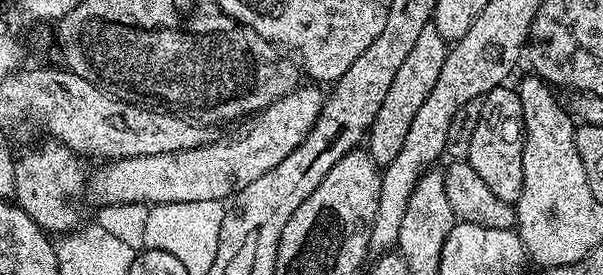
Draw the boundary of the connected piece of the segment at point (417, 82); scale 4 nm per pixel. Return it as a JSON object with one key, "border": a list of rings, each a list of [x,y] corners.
{"border":[[[428,22],[425,27],[422,27],[422,32],[418,35],[413,50],[406,55],[405,62],[398,67],[398,72],[394,75],[389,90],[386,91],[386,97],[366,137],[369,156],[377,166],[387,167],[402,149],[402,143],[405,142],[406,132],[410,129],[414,115],[418,113],[418,108],[422,107],[422,103],[430,95],[430,91],[434,89],[434,84],[441,75],[447,50],[447,42],[439,35],[435,24]]]}

